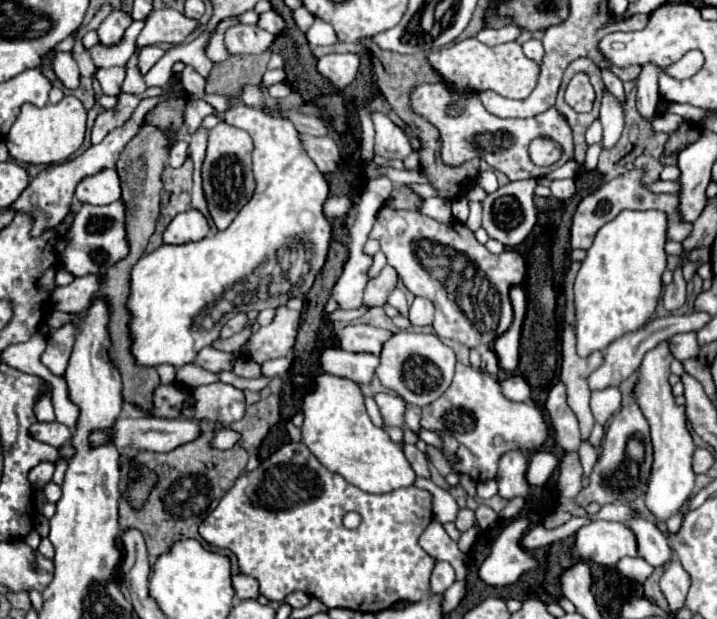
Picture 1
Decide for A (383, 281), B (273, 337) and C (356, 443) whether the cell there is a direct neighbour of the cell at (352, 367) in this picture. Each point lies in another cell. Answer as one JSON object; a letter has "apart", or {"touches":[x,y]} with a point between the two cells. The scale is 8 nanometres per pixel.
{"A":"apart","B":"apart","C":{"touches":[342,377]}}

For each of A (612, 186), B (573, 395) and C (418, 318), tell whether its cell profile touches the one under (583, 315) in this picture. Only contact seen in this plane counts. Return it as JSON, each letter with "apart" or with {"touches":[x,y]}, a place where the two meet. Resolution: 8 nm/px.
{"A":{"touches":[636,210]},"B":{"touches":[576,349]},"C":"apart"}

